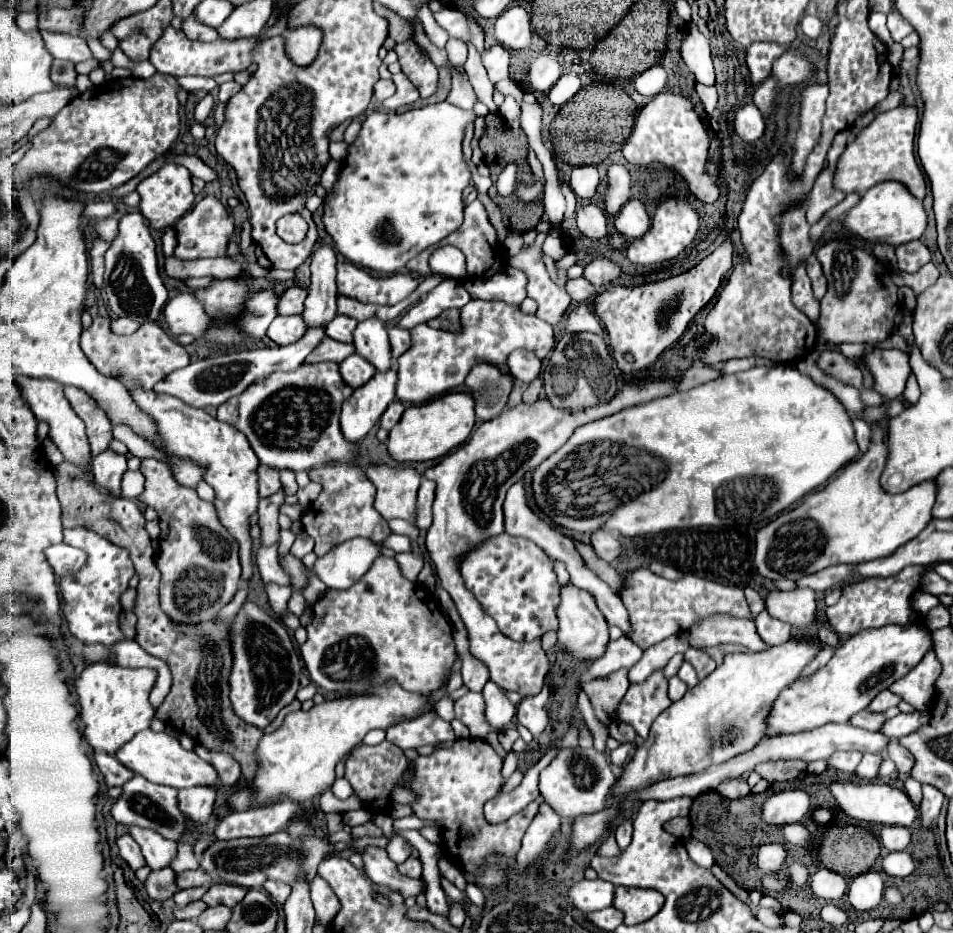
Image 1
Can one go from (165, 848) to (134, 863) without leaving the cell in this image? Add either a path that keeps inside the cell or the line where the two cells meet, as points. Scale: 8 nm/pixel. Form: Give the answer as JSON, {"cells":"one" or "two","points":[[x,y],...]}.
{"cells":"two","points":[[125,830],[136,841],[136,844],[139,844],[140,852],[143,852],[144,862],[146,862],[146,864]]}

